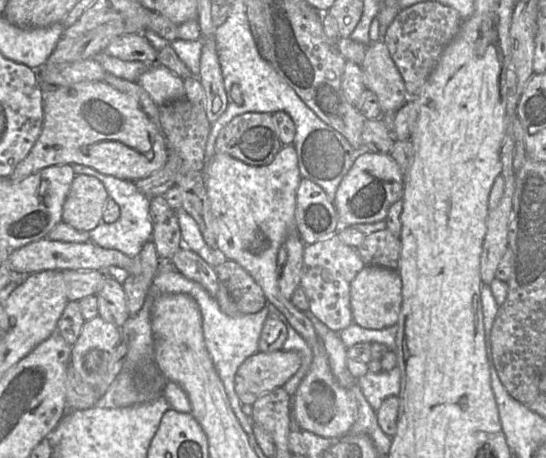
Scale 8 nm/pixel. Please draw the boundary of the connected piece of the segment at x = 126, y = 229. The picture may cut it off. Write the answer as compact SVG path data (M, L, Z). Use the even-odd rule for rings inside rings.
M80 164L70 165L75 175L90 175L100 180L109 198L113 199L120 208L120 217L118 220L113 223L101 221L95 229L89 231L89 241L105 249L118 250L128 257L138 257L144 244L152 240L154 224L149 217L151 198L140 192L133 181L105 175L88 166Z

